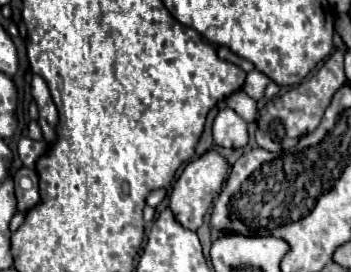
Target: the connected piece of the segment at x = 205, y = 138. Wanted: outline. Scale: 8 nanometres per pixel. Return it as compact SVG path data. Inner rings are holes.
M214 107L207 115L205 131L203 131L203 135L201 135L201 139L199 139L199 145L197 145L197 155L203 155L203 153L207 153L207 151L211 149L211 145L213 145L212 125L218 112L219 109Z

